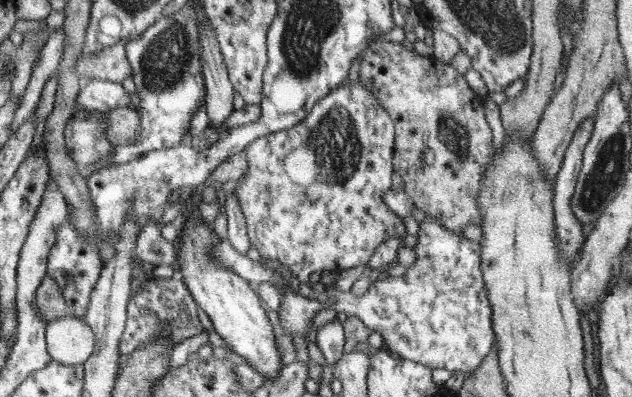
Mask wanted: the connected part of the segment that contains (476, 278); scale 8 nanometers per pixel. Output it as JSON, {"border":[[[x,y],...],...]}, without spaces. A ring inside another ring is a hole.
{"border":[[[432,215],[420,221],[417,238],[418,243],[414,246],[416,261],[406,269],[406,273],[400,277],[378,279],[371,283],[369,290],[362,296],[354,296],[351,291],[329,291],[333,284],[324,286],[327,292],[324,296],[312,295],[306,298],[294,294],[290,288],[291,282],[286,285],[278,272],[268,270],[238,252],[228,238],[214,246],[212,255],[218,263],[248,279],[251,286],[272,284],[278,292],[289,287],[286,296],[282,296],[284,302],[279,305],[278,320],[290,340],[294,334],[304,336],[306,327],[312,327],[313,317],[318,310],[333,308],[341,316],[360,318],[372,332],[378,332],[394,356],[422,363],[422,366],[432,370],[444,368],[451,375],[462,372],[468,377],[477,372],[496,341],[493,308],[481,270],[482,246],[462,233],[454,233]]]}

